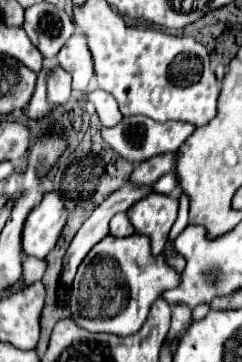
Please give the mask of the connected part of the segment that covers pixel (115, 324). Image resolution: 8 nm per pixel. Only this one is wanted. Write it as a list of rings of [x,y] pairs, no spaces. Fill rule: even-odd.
[[[107,236],[97,242],[87,260],[79,266],[79,272],[71,286],[69,312],[75,322],[89,332],[111,332],[119,336],[135,334],[147,320],[151,304],[167,290],[179,284],[181,272],[167,264],[167,252],[175,250],[173,242],[165,244],[165,252],[155,256],[147,236],[115,238]]]

